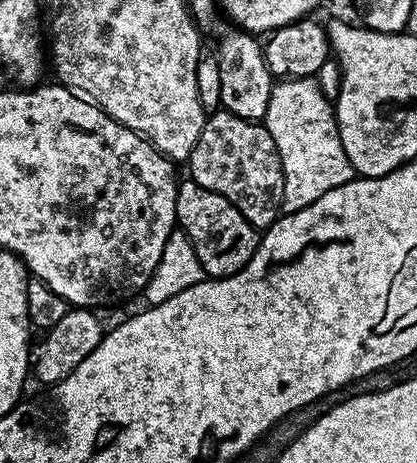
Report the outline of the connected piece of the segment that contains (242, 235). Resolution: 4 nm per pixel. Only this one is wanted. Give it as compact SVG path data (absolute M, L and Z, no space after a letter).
M186 179L179 184L176 215L177 228L188 235L196 251L196 259L200 259L202 272L207 278L235 277L258 250L259 230L252 223L248 223L248 219L240 215L237 207L224 199L224 195L216 195L216 191L200 187L200 183Z

